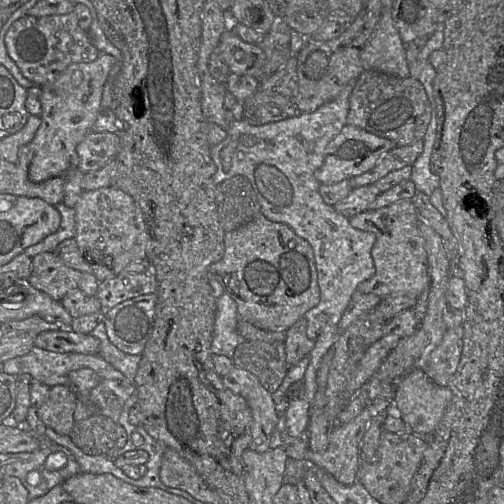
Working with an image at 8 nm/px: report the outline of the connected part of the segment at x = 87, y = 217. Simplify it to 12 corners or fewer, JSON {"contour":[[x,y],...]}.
{"contour":[[112,186],[83,191],[73,238],[98,282],[146,258],[146,220]]}

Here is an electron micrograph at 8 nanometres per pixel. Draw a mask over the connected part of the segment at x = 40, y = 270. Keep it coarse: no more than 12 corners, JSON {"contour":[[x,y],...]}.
{"contour":[[54,252],[31,257],[27,280],[61,301],[80,273]]}

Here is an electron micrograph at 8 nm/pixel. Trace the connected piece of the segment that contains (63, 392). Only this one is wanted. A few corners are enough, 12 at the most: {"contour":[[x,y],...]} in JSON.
{"contour":[[68,385],[50,387],[38,416],[61,435],[74,424],[77,396]]}

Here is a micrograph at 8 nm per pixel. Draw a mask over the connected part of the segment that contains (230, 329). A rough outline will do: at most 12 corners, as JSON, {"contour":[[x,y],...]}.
{"contour":[[215,299],[211,351],[231,358],[245,341],[234,300]]}

